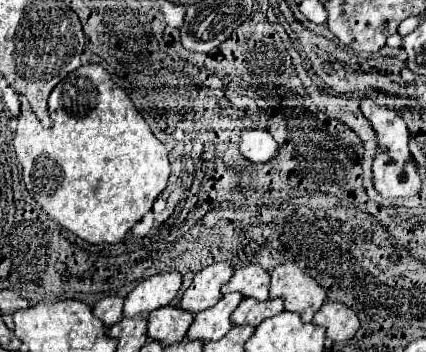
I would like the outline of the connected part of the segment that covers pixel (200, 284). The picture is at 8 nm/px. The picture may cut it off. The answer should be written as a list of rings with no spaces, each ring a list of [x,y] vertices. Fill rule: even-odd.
[[[217,262],[203,268],[199,274],[195,274],[191,286],[181,296],[179,308],[193,314],[211,308],[215,302],[219,302],[221,286],[227,284],[231,276],[233,276],[233,268],[225,262]]]

